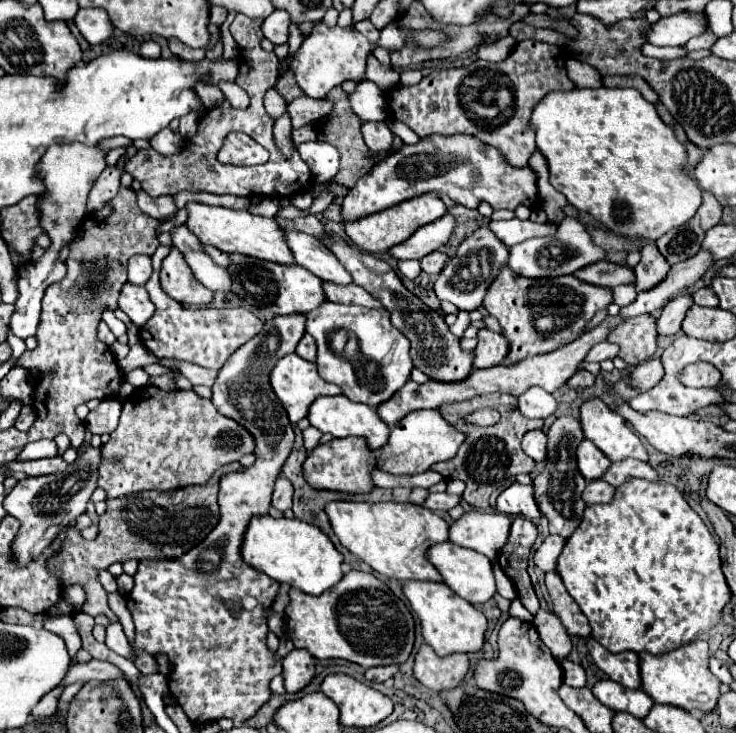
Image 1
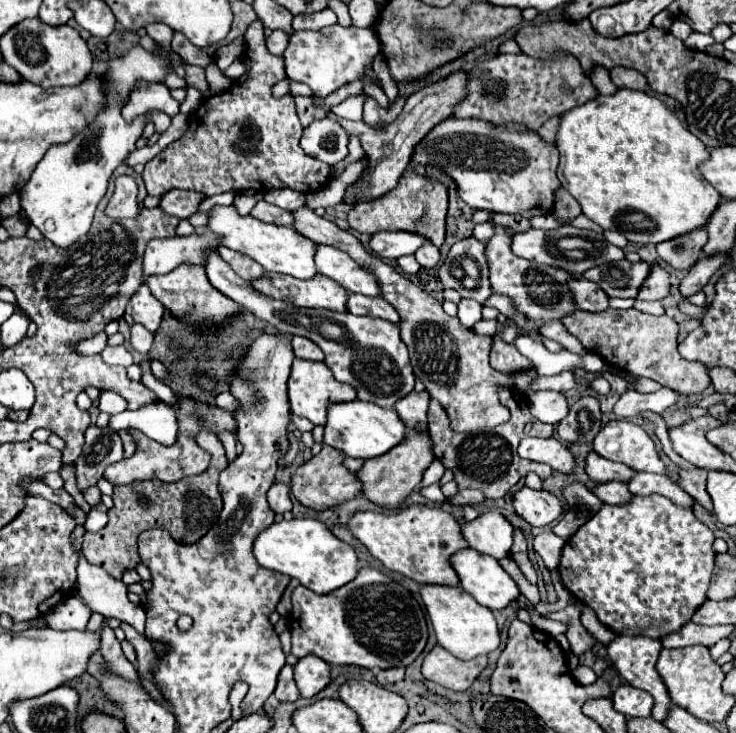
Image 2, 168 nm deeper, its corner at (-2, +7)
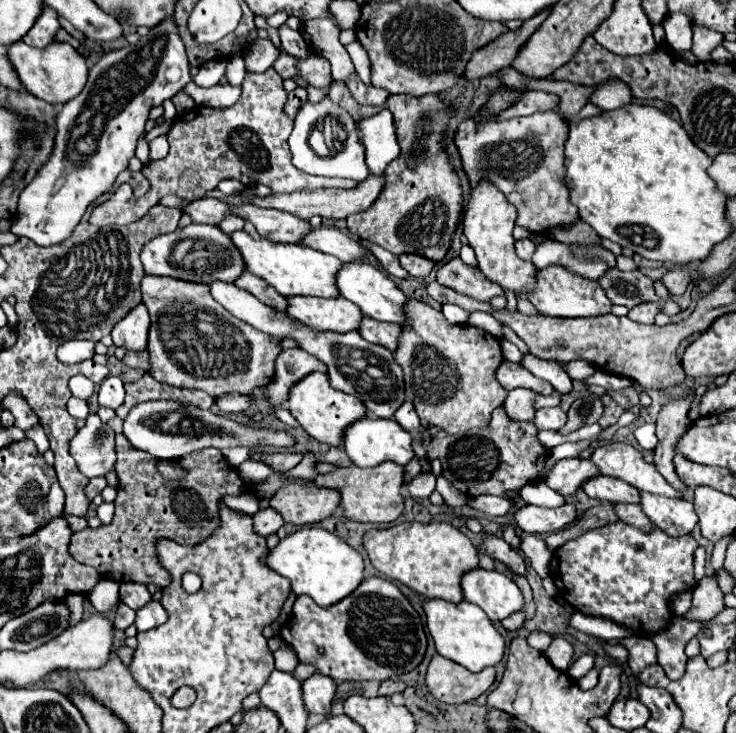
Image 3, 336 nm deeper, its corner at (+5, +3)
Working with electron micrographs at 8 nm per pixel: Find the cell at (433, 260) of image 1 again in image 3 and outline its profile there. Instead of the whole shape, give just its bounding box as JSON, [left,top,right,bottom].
[400,253,434,277]

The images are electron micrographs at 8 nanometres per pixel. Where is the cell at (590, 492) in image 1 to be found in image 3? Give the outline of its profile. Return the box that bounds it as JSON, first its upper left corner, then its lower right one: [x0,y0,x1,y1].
[614,505,652,531]

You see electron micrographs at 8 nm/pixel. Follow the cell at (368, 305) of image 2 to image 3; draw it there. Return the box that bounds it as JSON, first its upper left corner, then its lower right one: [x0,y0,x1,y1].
[358,317,400,351]

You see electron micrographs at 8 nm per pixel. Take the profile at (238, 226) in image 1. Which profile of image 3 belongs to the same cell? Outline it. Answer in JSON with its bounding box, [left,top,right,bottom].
[230,229,342,297]

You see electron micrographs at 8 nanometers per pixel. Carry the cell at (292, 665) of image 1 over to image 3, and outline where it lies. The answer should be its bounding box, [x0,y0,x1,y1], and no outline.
[302,673,336,715]

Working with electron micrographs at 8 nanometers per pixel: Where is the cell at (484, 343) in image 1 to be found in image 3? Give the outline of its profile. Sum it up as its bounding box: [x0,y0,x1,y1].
[496,361,554,395]

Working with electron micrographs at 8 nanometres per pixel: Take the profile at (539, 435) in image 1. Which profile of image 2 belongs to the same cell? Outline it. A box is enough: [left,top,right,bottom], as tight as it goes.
[519,439,575,475]

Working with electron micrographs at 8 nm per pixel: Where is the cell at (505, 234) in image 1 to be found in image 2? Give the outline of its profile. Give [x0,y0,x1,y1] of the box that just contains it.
[473,221,493,241]

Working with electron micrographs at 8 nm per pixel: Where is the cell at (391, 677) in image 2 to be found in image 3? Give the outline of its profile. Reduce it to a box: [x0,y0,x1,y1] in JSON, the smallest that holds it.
[378,679,406,697]

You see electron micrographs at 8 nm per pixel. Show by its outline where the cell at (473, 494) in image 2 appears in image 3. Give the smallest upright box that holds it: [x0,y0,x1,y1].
[468,495,514,517]

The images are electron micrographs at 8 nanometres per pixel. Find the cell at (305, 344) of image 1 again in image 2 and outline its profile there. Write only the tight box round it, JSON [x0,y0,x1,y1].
[291,337,325,361]

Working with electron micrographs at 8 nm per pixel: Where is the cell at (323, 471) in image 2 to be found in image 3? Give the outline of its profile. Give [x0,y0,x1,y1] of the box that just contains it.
[270,481,340,527]

